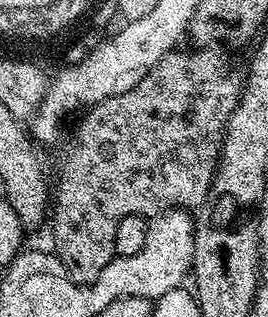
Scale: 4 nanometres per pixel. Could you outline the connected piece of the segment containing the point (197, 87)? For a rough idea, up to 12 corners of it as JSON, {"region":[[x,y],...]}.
{"region":[[203,46],[86,109],[54,185],[77,283],[211,193],[244,73]]}

